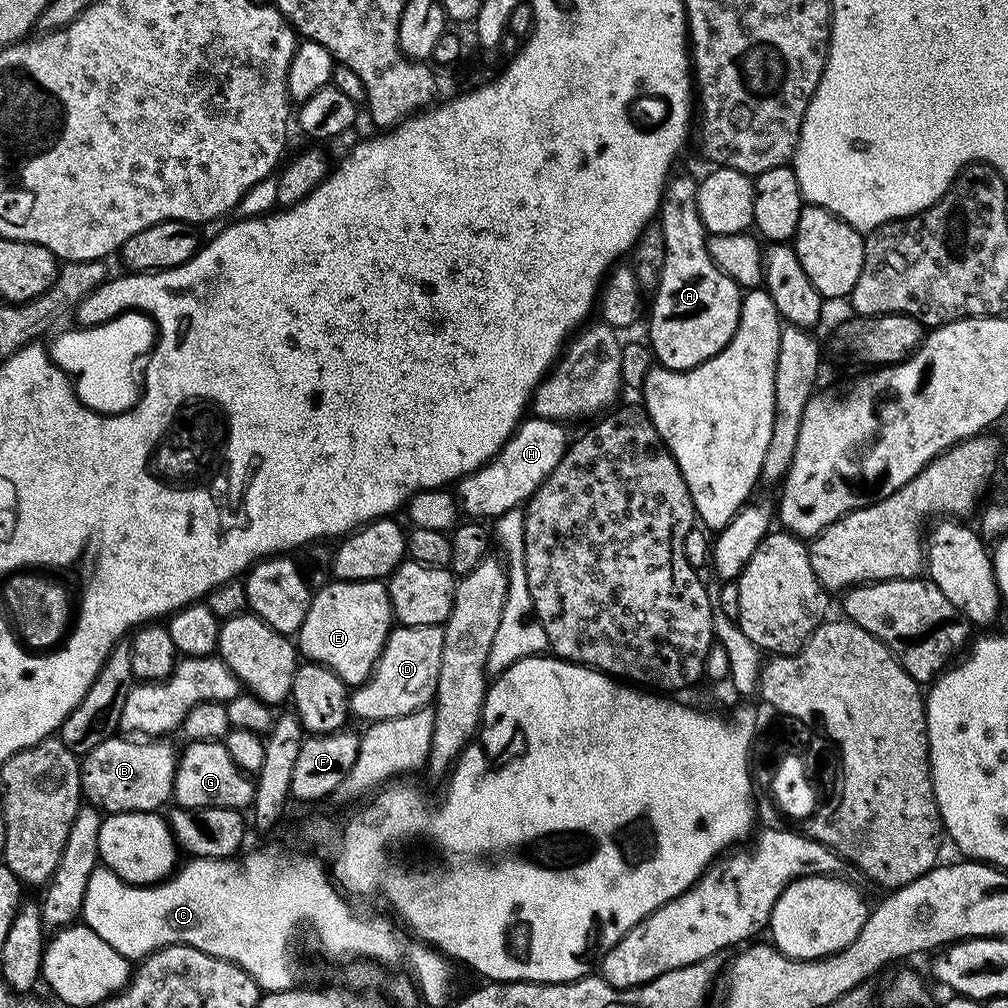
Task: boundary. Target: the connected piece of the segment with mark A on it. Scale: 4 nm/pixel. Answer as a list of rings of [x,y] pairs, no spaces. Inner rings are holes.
[[[673,175],[660,199],[658,213],[666,242],[666,262],[660,283],[654,289],[648,340],[656,355],[655,363],[675,372],[689,372],[711,356],[717,356],[734,338],[740,321],[742,289],[710,258],[709,233],[700,220],[697,187],[697,177]]]

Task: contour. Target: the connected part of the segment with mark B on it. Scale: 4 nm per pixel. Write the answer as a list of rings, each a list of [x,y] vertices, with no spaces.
[[[117,734],[94,746],[94,750],[90,750],[80,760],[83,799],[104,814],[160,810],[167,800],[173,799],[172,782],[176,777],[178,759],[177,749],[174,750],[164,743],[168,742],[158,738],[141,742],[139,739]]]

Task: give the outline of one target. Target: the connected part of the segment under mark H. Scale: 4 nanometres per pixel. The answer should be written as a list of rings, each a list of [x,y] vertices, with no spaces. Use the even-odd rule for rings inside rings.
[[[525,419],[500,447],[496,456],[475,474],[459,481],[458,499],[463,515],[468,518],[495,518],[506,510],[519,508],[527,502],[568,451],[570,435],[564,428],[567,427],[555,420]]]

